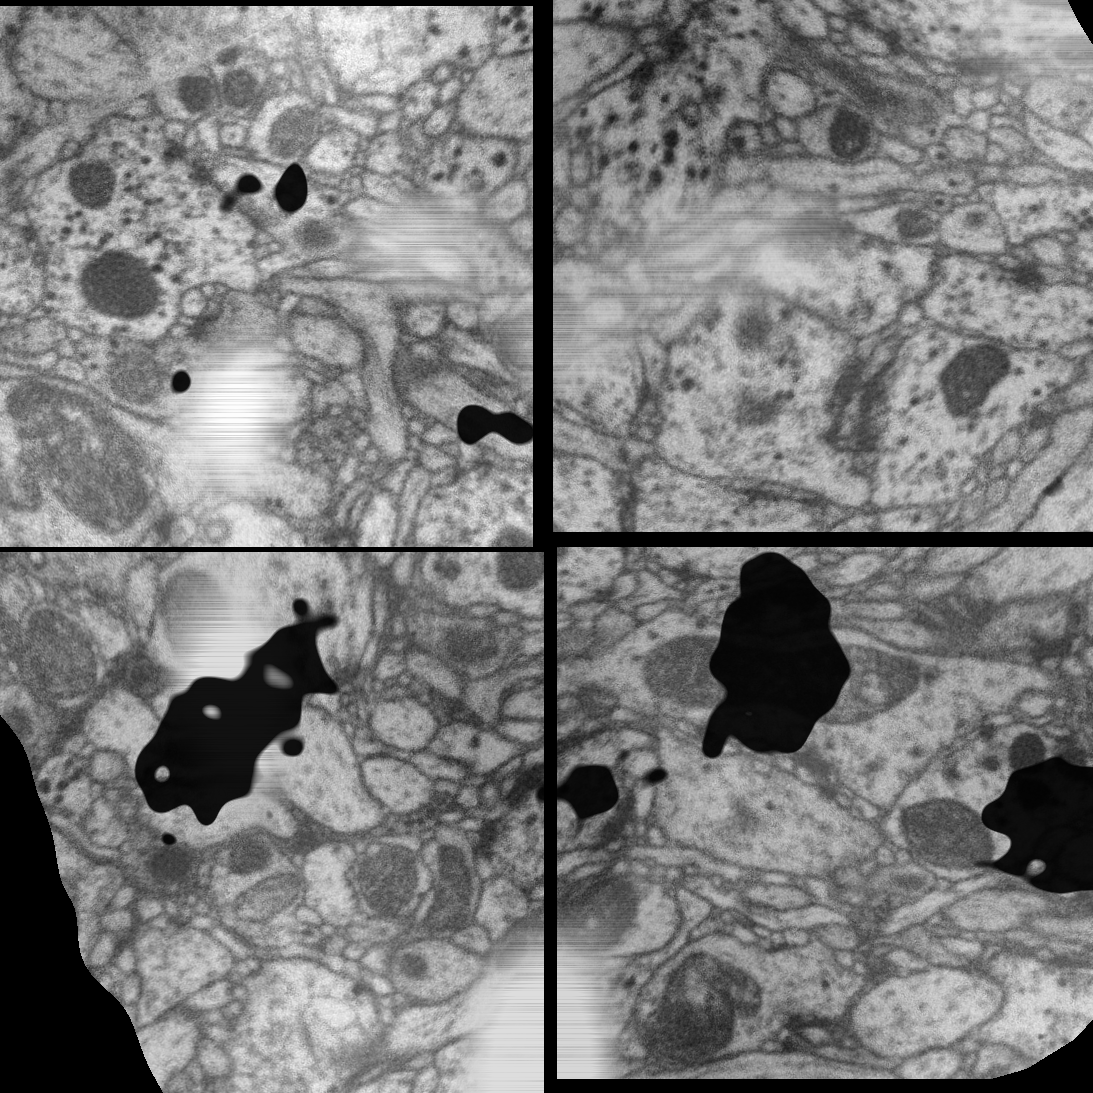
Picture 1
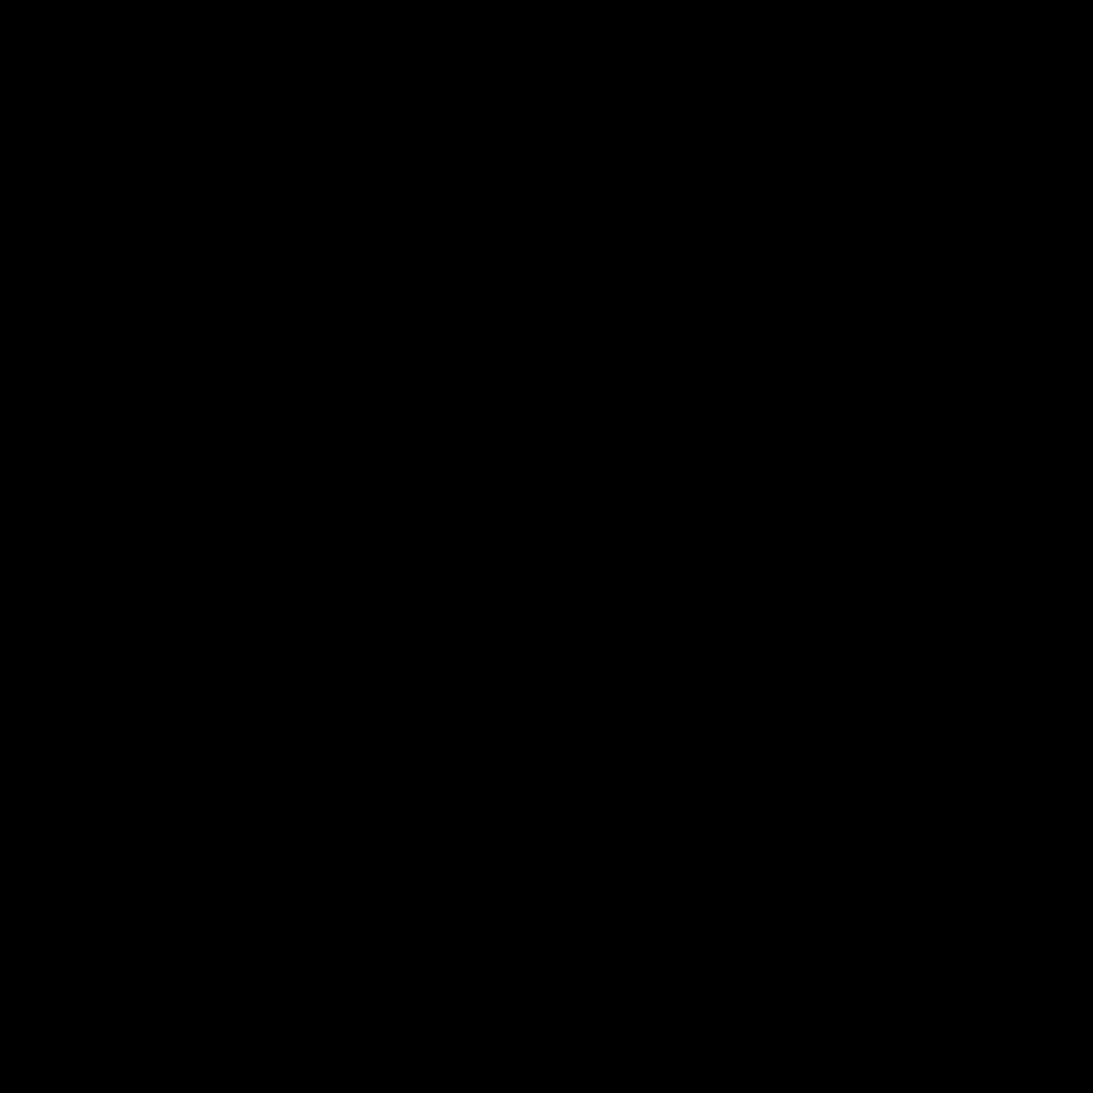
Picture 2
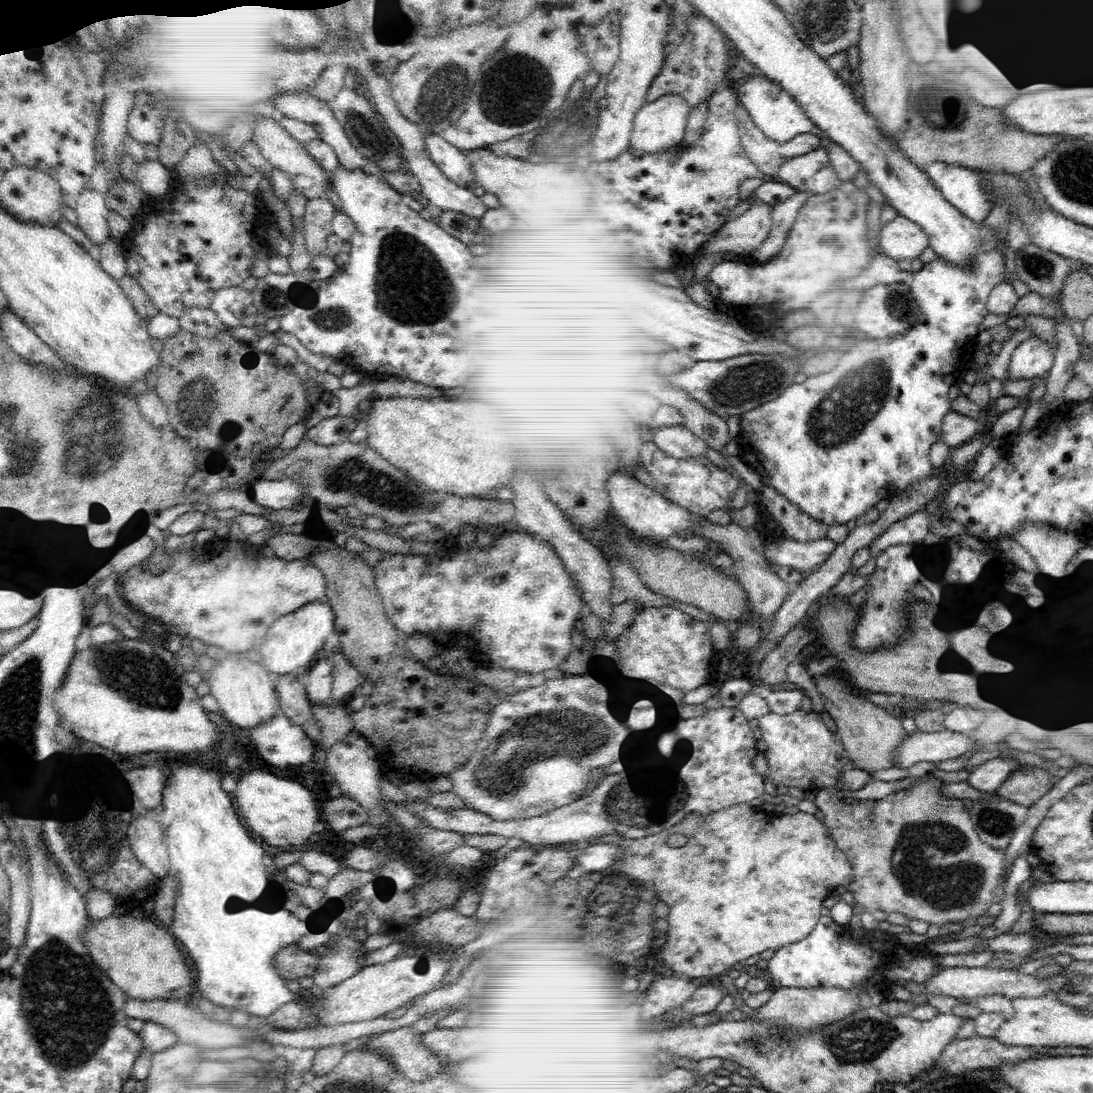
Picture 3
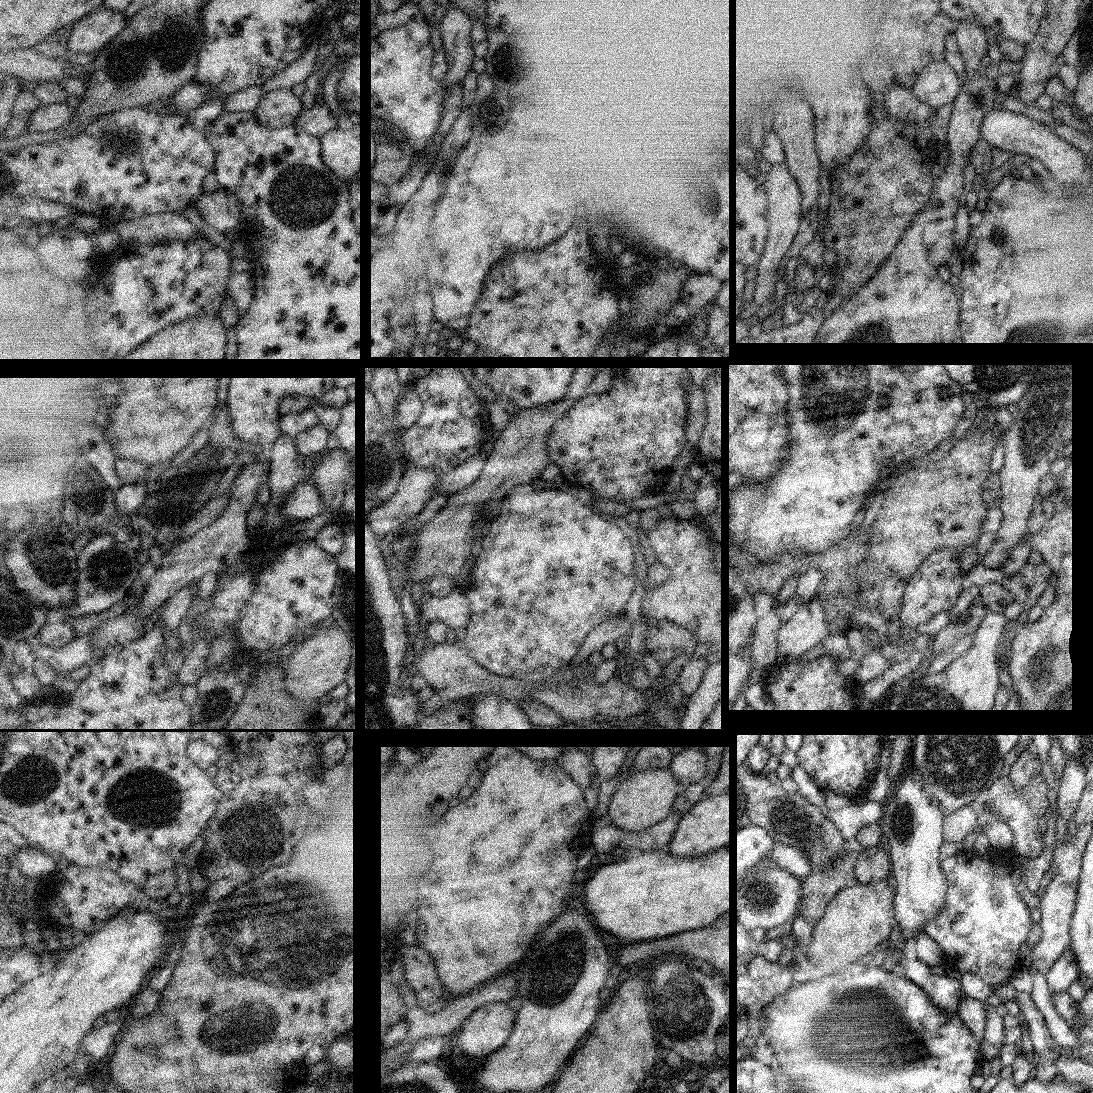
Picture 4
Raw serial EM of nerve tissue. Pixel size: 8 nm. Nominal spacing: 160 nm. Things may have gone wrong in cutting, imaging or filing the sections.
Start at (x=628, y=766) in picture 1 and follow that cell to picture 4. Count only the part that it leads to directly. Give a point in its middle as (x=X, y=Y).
(x=808, y=626)

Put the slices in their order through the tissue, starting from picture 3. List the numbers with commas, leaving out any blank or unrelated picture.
3, 4, 1

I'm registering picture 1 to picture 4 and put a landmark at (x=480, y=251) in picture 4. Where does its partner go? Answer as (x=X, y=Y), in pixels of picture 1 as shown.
(x=778, y=290)

